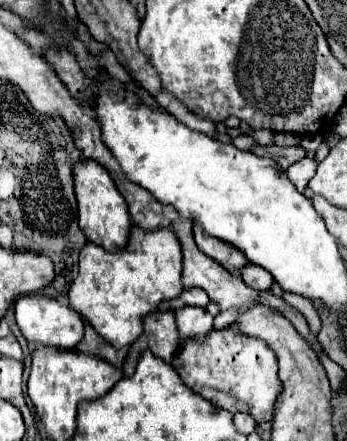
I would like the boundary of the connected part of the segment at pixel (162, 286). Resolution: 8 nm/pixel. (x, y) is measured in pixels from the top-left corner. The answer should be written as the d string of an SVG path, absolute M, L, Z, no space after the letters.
M133 226L129 244L111 254L91 242L79 256L79 274L71 284L69 308L87 320L93 330L115 350L133 344L143 332L143 318L157 310L159 302L183 292L181 248L173 232L139 232Z

